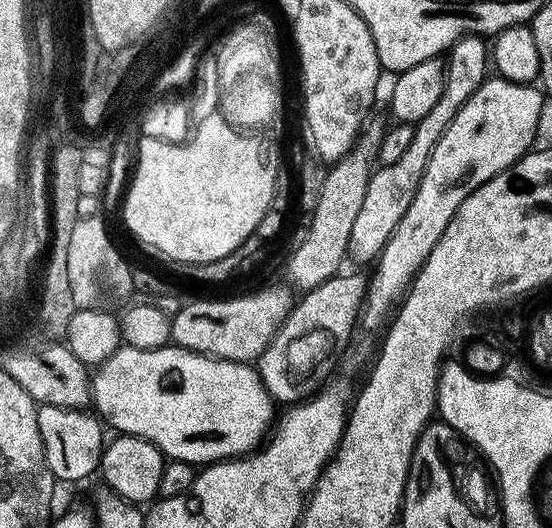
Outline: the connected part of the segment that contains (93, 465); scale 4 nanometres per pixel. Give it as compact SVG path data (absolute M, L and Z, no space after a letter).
M53 405L39 406L36 414L38 435L42 435L44 458L57 482L84 481L92 472L95 474L100 469L106 438L104 439L105 426L99 416L83 409L67 409Z

